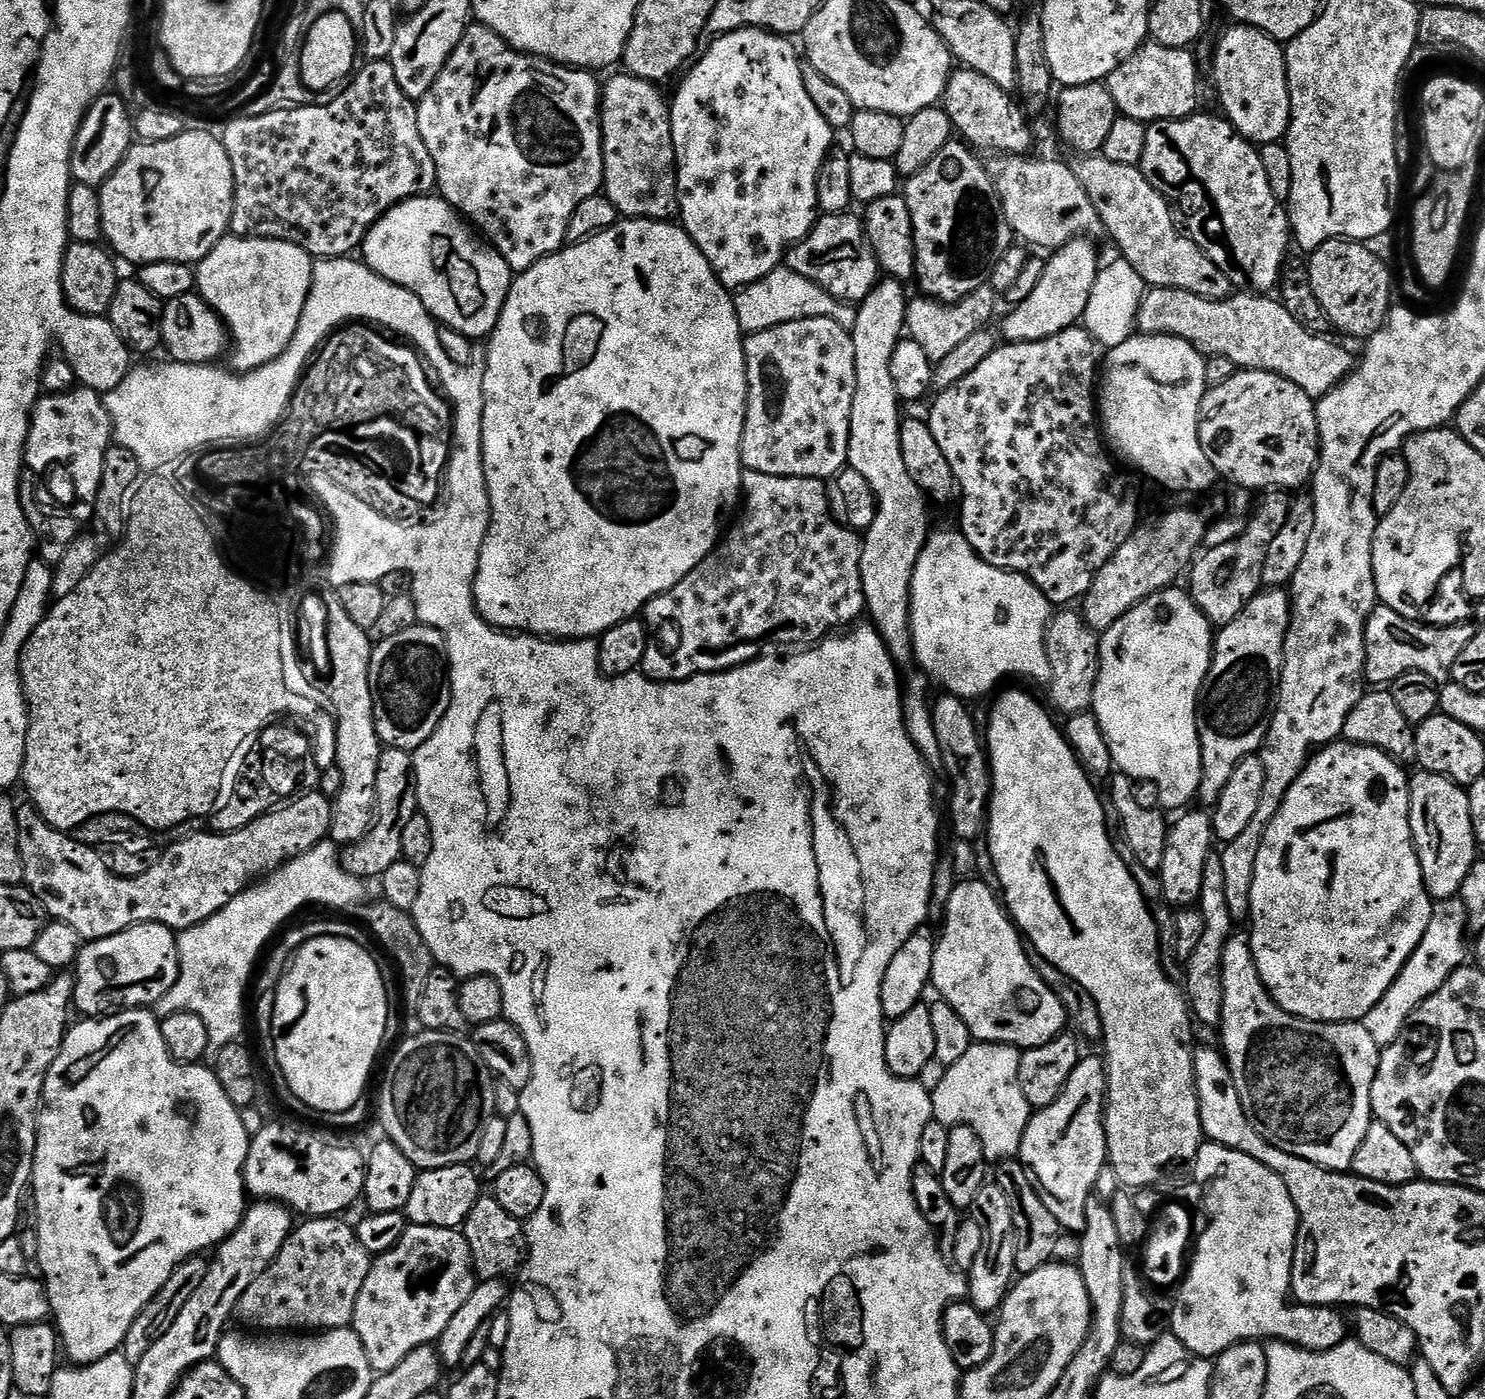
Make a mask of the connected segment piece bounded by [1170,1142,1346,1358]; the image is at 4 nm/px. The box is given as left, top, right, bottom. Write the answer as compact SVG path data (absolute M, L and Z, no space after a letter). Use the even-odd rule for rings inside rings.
M1211 1142L1204 1144L1206 1151L1204 1152L1204 1160L1200 1160L1200 1164L1204 1164L1204 1168L1213 1168L1214 1170L1219 1170L1220 1176L1222 1177L1220 1179L1220 1185L1215 1188L1213 1191L1213 1198L1212 1201L1214 1201L1214 1210L1216 1213L1218 1213L1217 1220L1212 1220L1212 1232L1206 1233L1204 1235L1204 1241L1198 1242L1194 1245L1194 1251L1196 1252L1193 1254L1191 1253L1190 1256L1190 1263L1187 1265L1186 1268L1186 1275L1188 1274L1188 1277L1184 1280L1184 1285L1180 1288L1180 1293L1176 1296L1176 1304L1175 1300L1174 1303L1171 1305L1170 1308L1170 1332L1171 1335L1176 1336L1181 1342L1184 1343L1184 1347L1188 1349L1188 1351L1194 1353L1195 1355L1207 1357L1207 1358L1215 1358L1220 1355L1221 1352L1224 1352L1229 1346L1232 1344L1239 1344L1245 1340L1255 1340L1257 1342L1283 1342L1285 1344L1292 1344L1296 1348L1305 1348L1308 1352L1325 1352L1326 1350L1334 1350L1338 1345L1345 1343L1346 1336L1344 1336L1344 1316L1342 1313L1343 1311L1337 1310L1335 1307L1332 1306L1313 1306L1311 1304L1302 1304L1299 1302L1291 1302L1292 1304L1288 1304L1288 1300L1290 1301L1290 1268L1287 1263L1280 1264L1277 1266L1277 1268L1272 1268L1268 1272L1268 1252L1267 1248L1284 1248L1287 1249L1289 1246L1295 1244L1296 1242L1296 1231L1298 1230L1298 1226L1300 1225L1300 1219L1298 1218L1298 1214L1296 1213L1296 1207L1294 1206L1294 1202L1290 1198L1290 1190L1286 1190L1286 1182L1282 1182L1282 1178L1278 1178L1278 1174L1274 1174L1274 1170L1270 1170L1266 1166L1262 1166L1262 1162L1258 1162L1254 1158L1250 1158L1246 1154L1242 1154L1241 1152L1235 1152L1234 1150L1230 1150L1229 1148L1224 1148L1220 1144L1214 1144ZM1240 1252L1248 1252L1244 1256L1244 1260L1242 1257L1240 1257Z

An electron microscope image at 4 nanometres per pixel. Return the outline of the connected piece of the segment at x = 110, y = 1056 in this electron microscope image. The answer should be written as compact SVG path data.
M129 1008L115 1014L105 1015L103 1018L84 1018L79 1022L81 1024L73 1023L68 1031L64 1033L60 1053L58 1058L54 1058L54 1066L50 1066L48 1077L44 1083L42 1107L38 1113L38 1127L36 1130L36 1153L34 1154L34 1166L32 1167L32 1179L30 1181L30 1187L36 1192L37 1198L37 1226L35 1230L38 1236L38 1266L44 1271L45 1277L43 1276L43 1279L46 1281L48 1301L52 1307L51 1319L54 1321L54 1327L59 1335L63 1355L65 1357L68 1355L72 1359L69 1361L76 1366L93 1364L98 1362L98 1358L106 1358L106 1354L121 1351L134 1318L138 1318L138 1314L142 1314L142 1310L150 1302L150 1298L154 1298L154 1294L158 1294L158 1290L162 1290L162 1286L166 1286L166 1278L170 1278L170 1274L174 1274L176 1267L189 1260L191 1256L207 1253L207 1248L209 1250L215 1249L227 1236L232 1235L232 1231L240 1225L240 1220L244 1217L246 1211L246 1203L244 1204L244 1200L246 1201L244 1163L248 1157L248 1145L250 1143L250 1138L246 1134L246 1126L242 1126L241 1109L236 1108L234 1102L230 1102L230 1098L226 1098L226 1090L222 1090L222 1082L218 1082L215 1071L211 1067L204 1068L203 1063L179 1064L170 1054L170 1050L166 1050L166 1038L162 1038L160 1020L151 1011L143 1008Z

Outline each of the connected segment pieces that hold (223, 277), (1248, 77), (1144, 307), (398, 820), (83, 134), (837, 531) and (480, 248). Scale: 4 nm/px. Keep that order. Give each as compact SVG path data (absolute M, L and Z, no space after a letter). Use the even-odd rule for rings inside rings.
M229 234L223 236L214 250L210 250L210 254L206 254L206 258L195 265L195 291L223 320L230 337L231 367L237 373L252 372L266 366L284 353L286 346L290 346L290 338L294 338L294 330L298 330L298 322L310 294L313 263L314 257L302 250L302 246L281 240L259 240L253 236Z
M1233 23L1231 27L1221 34L1220 41L1216 44L1216 53L1212 56L1212 84L1216 87L1217 98L1220 99L1219 111L1236 129L1237 134L1257 146L1283 141L1292 121L1285 49L1281 41L1267 36L1262 30L1251 28L1248 24Z
M1149 287L1136 315L1137 329L1146 336L1173 336L1190 342L1200 355L1230 358L1237 369L1273 372L1306 390L1313 398L1324 396L1352 373L1354 356L1324 334L1298 326L1279 299L1268 294L1237 291L1224 300L1202 298L1181 288Z
M385 747L378 758L378 782L376 783L376 822L372 829L356 844L349 844L343 849L342 863L350 874L368 882L378 878L394 862L402 859L402 826L417 815L416 773L412 766L413 753L401 748Z
M102 94L88 107L88 113L82 118L80 129L74 138L70 158L72 178L75 183L99 189L101 184L105 184L112 177L114 170L118 170L118 166L122 166L126 154L132 149L134 143L134 116L131 111L128 113L128 110L130 110L130 104L115 94Z
M745 471L740 483L743 496L740 517L732 529L723 533L716 549L709 552L708 557L694 566L686 578L682 578L670 590L655 596L642 609L642 619L648 629L648 645L642 671L652 680L675 682L688 680L691 676L701 676L707 672L727 672L729 668L739 668L757 659L765 651L767 644L796 644L792 646L812 646L817 642L855 625L865 615L864 591L860 581L860 546L862 536L859 531L841 524L832 514L832 503L828 501L828 486L823 480L814 478L798 478L797 476L775 476L761 472Z
M436 194L415 196L395 204L368 229L363 252L363 263L382 278L410 290L410 294L426 306L433 320L469 338L492 335L512 289L514 273L506 258L481 239L459 212Z

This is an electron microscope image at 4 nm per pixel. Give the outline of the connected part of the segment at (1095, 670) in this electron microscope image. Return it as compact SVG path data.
M1060 610L1053 615L1046 630L1046 654L1050 658L1052 704L1065 717L1091 709L1096 679L1100 673L1100 636L1088 627L1079 611Z

